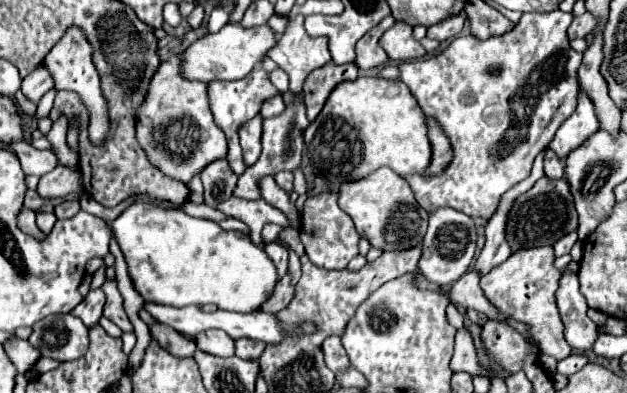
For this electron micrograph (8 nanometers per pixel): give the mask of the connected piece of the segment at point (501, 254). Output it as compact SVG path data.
M538 154L538 158L534 160L534 170L530 172L530 176L522 182L518 182L518 186L514 186L514 190L508 190L502 200L500 200L500 206L496 210L496 214L488 220L486 224L486 244L484 248L480 250L478 258L476 258L476 264L472 266L474 272L478 272L478 276L484 276L488 274L488 270L492 270L494 266L498 266L500 262L504 262L508 256L510 256L510 246L508 242L504 240L504 228L506 228L506 214L514 202L516 196L524 194L526 190L530 190L534 186L534 182L538 178L544 176L544 170L542 170L542 158L544 154Z

